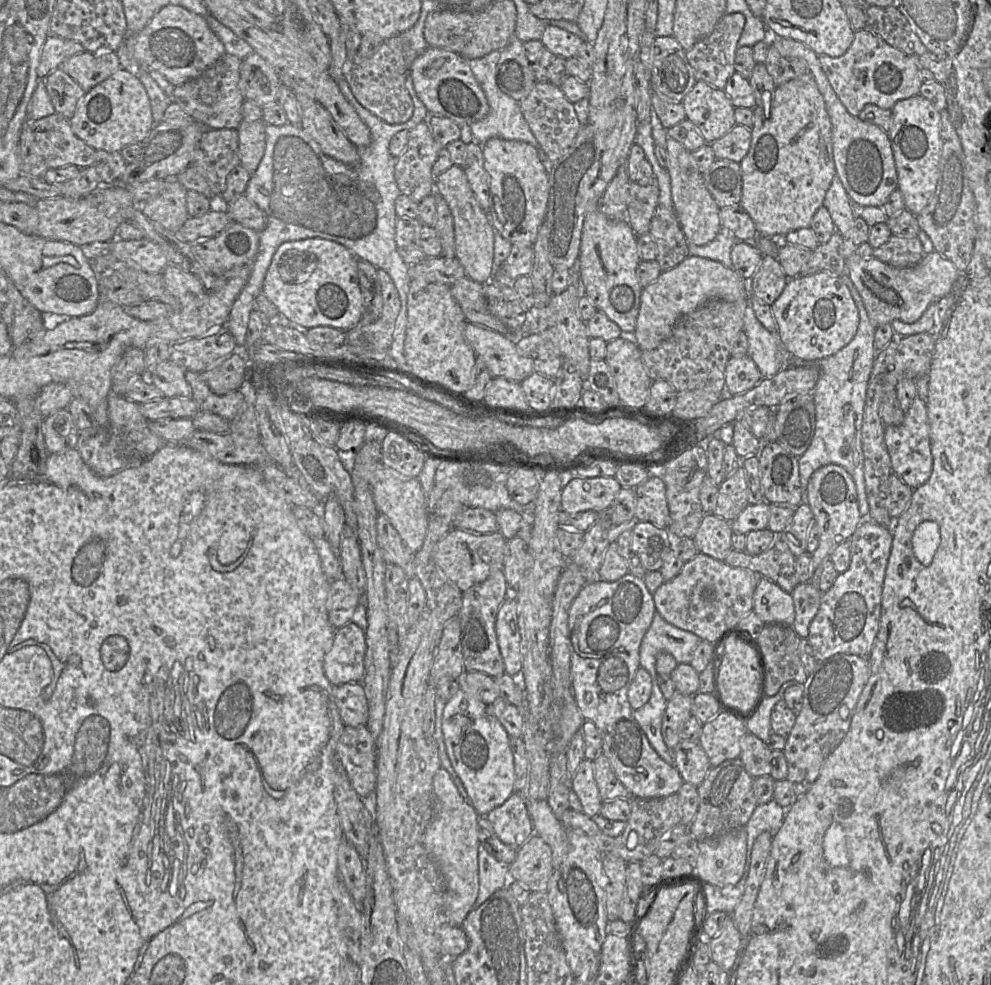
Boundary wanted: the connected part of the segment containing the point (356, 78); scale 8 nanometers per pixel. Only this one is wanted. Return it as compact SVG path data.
M382 42L377 52L370 58L362 58L359 52L357 53L345 80L363 107L388 124L402 124L407 122L414 112L413 101L406 88L408 75L409 67L403 58Z

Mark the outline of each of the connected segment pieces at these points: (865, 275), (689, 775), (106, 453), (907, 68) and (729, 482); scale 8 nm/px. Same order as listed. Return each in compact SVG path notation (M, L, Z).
M936 251L927 253L917 264L908 267L890 266L874 257L862 258L856 254L846 260L848 275L858 290L872 325L891 324L894 320L913 323L919 320L931 304L952 291L959 276L955 265Z
M681 740L674 751L675 767L684 782L699 786L712 765L698 741Z
M113 393L107 402L107 426L80 431L76 447L84 462L101 477L113 476L125 468L142 463L164 445L164 441L150 430L148 420L139 411L139 404Z
M868 30L855 31L854 40L843 55L819 55L819 61L840 101L856 117L867 104L891 110L897 101L918 95L924 82L917 57L891 46Z
M742 466L726 477L719 485L717 502L712 514L733 521L749 505L745 471Z

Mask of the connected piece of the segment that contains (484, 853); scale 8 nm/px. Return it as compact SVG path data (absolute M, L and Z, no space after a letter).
M483 846L478 850L479 893L473 908L479 907L494 892L508 885L509 866L492 856Z

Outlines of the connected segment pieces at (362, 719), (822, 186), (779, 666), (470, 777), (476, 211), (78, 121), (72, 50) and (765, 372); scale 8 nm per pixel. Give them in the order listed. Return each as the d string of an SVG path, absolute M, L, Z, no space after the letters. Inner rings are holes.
M351 682L334 686L332 695L345 726L357 727L367 724L369 707L361 683Z
M809 74L809 75L803 75L799 78L790 80L790 81L788 81L788 82L782 84L782 85L777 86L775 88L775 91L774 91L772 103L771 103L770 108L769 108L769 113L763 111L762 108L758 105L757 99L755 99L755 100L756 100L756 105L752 109L753 110L754 123L753 123L753 126L750 128L751 144L750 144L750 148L749 148L747 155L740 162L740 166L741 166L741 170L742 170L742 196L741 196L741 200L740 200L740 204L745 209L745 211L748 213L748 215L751 217L751 219L753 220L757 232L759 234L763 235L763 236L785 236L787 233L798 230L798 229L810 228L809 226L810 226L811 220L812 220L814 214L816 213L816 211L821 206L823 206L825 195L826 195L826 193L827 193L827 191L828 191L828 189L831 185L833 178L836 176L836 170L835 170L835 164L834 164L834 158L833 158L832 124L831 124L829 115L828 115L827 110L826 110L824 98L823 98L822 94L820 93L820 91L817 87L817 84L815 82L813 75Z
M766 624L756 639L766 661L767 696L777 694L785 682L795 680L799 684L805 683L809 674L799 656L802 638L792 625Z
M460 688L445 702L442 732L449 760L480 817L502 805L515 793L514 758L510 737L490 712L490 706Z
M452 165L435 179L435 192L447 202L454 220L456 258L464 268L466 277L481 284L493 278L494 265L494 228L489 213L484 210L470 187L461 166Z
M122 68L85 93L69 122L78 138L95 150L107 152L120 152L129 144L140 144L155 124L145 87Z
M49 34L41 51L38 77L45 80L51 72L59 69L66 59L83 51L85 49L79 42Z
M749 305L746 308L744 315L744 332L748 338L747 356L749 356L757 368L759 369L763 378L770 378L775 376L780 370L787 366L786 354L787 352L780 344L777 335L770 333L756 318L752 307Z

